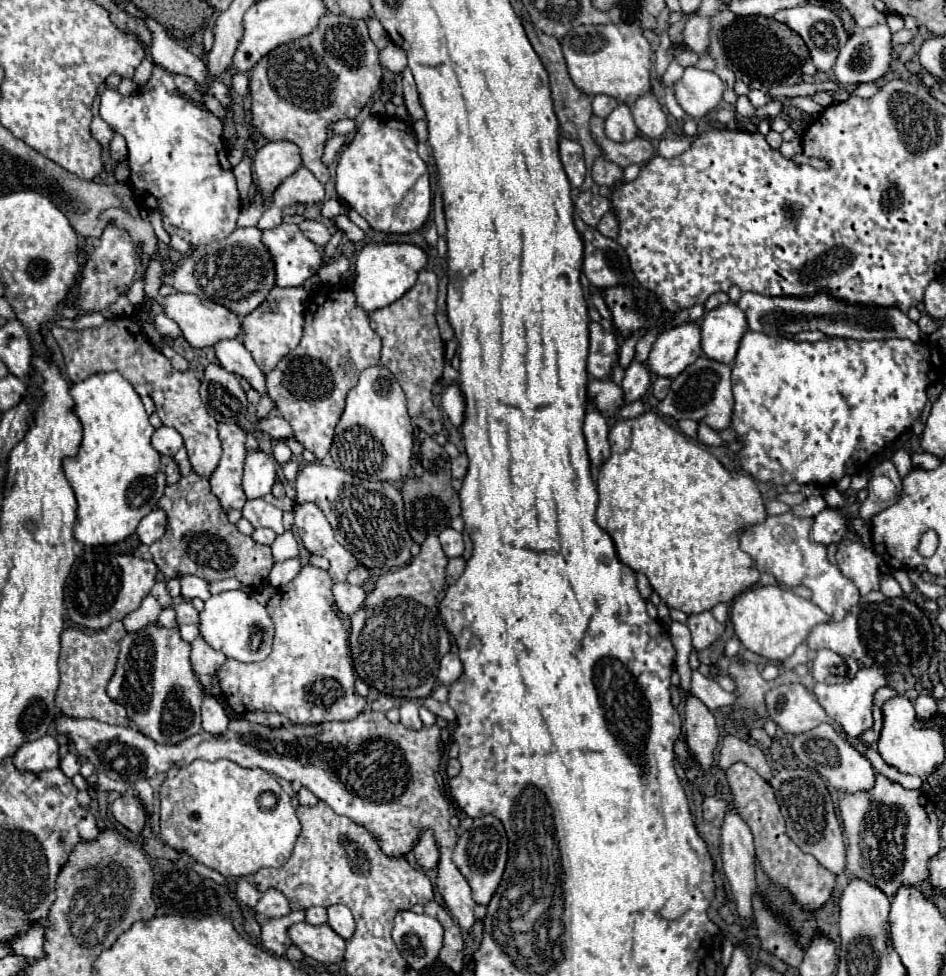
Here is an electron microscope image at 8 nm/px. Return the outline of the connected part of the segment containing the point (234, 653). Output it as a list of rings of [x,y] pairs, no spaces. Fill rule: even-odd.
[[[221,592],[211,596],[205,602],[205,608],[199,612],[199,634],[203,640],[223,652],[227,658],[257,658],[265,660],[271,654],[273,644],[273,622],[265,610],[253,596],[247,592]]]

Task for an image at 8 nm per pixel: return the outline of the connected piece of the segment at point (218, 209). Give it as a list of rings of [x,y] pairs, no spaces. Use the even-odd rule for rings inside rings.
[[[161,68],[153,70],[153,78],[165,84],[169,90],[165,86],[143,86],[135,90],[133,94],[123,96],[117,90],[107,88],[101,94],[101,118],[107,124],[111,124],[115,132],[123,134],[127,142],[133,194],[145,210],[159,210],[163,214],[163,226],[169,234],[175,232],[193,246],[203,246],[213,240],[227,238],[237,228],[237,216],[240,214],[241,202],[236,179],[231,172],[228,151],[222,139],[223,122],[219,118],[225,118],[225,106],[221,106],[221,102],[217,102],[213,96],[211,98],[201,96],[197,92],[197,84],[193,82],[193,78],[171,74]],[[177,92],[187,94],[191,100],[205,104],[207,110],[203,106],[197,106],[195,102],[185,100]]]

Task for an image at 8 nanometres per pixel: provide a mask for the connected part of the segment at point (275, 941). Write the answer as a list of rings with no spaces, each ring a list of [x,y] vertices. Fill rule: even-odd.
[[[297,910],[291,912],[289,916],[283,918],[271,918],[265,924],[261,924],[261,944],[263,948],[271,950],[273,954],[285,954],[285,950],[291,946],[291,938],[287,936],[287,928],[291,924],[303,922],[305,920],[305,912]]]

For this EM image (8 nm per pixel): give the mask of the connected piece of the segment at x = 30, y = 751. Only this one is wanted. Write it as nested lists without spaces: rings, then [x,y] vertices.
[[[43,736],[23,744],[13,756],[13,764],[21,772],[43,772],[59,766],[59,746],[53,736]]]

